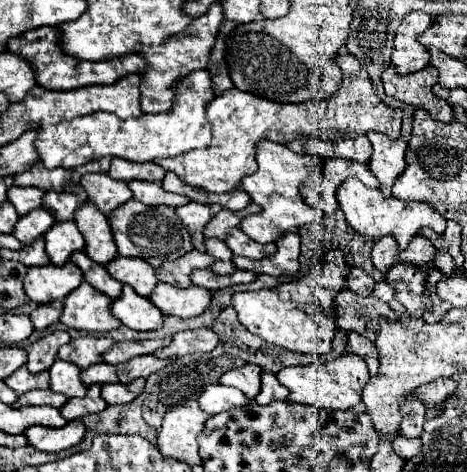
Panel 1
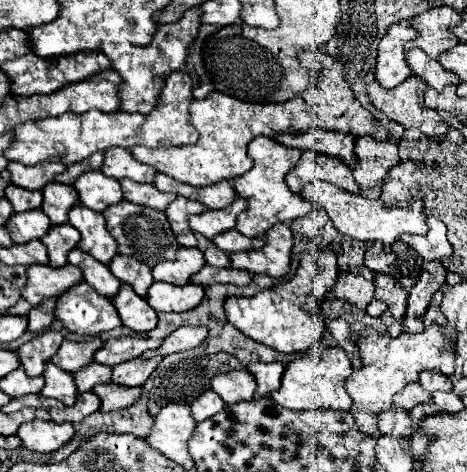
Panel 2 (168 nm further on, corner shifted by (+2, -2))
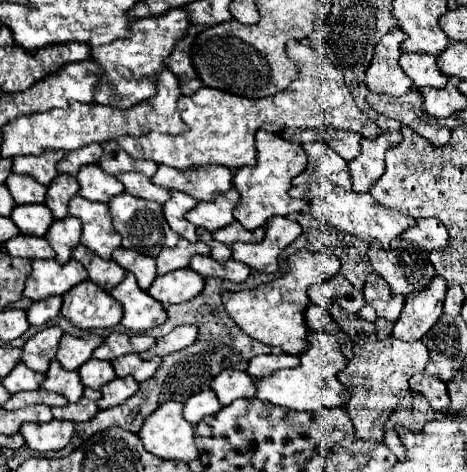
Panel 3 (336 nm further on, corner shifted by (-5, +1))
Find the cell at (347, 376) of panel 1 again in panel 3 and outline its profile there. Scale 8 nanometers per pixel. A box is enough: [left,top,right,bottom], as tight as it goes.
[255,332,349,412]

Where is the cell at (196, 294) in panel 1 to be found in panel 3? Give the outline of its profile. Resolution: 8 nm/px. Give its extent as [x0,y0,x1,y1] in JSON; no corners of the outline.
[149,268,205,306]

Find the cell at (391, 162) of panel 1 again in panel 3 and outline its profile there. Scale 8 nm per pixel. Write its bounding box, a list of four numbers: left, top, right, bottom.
[349,132,401,192]

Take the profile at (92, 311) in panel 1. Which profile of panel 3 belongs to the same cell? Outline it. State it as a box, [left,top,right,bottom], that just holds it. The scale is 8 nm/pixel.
[61,280,123,330]

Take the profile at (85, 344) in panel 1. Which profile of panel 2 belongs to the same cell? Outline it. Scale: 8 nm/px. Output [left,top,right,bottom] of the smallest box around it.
[50,337,104,373]

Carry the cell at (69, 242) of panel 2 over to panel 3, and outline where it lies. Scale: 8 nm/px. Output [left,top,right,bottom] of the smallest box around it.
[45,216,81,264]

